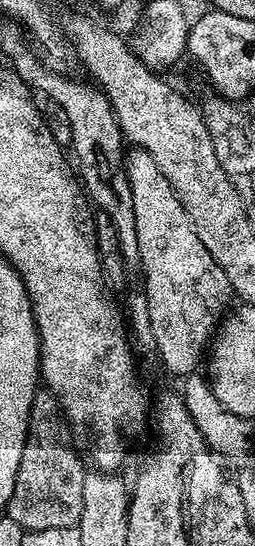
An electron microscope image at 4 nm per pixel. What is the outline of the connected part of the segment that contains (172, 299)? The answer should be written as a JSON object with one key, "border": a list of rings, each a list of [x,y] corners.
{"border":[[[135,148],[126,155],[125,165],[129,188],[133,192],[133,216],[137,220],[137,248],[141,279],[143,278],[141,286],[149,300],[149,320],[155,337],[154,349],[159,350],[159,358],[169,373],[179,374],[178,376],[193,374],[200,369],[199,361],[202,358],[204,361],[205,351],[221,319],[228,313],[227,301],[232,301],[233,298],[231,285],[213,256],[205,252],[205,244],[197,240],[195,226],[189,220],[181,200],[177,200],[177,192],[173,192],[169,180],[161,176],[157,160],[153,160],[149,152]]]}

